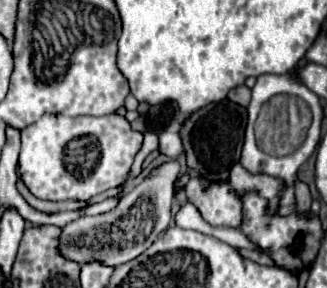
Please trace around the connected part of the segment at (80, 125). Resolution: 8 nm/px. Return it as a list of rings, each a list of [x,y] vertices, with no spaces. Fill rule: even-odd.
[[[46,114],[32,126],[24,128],[20,132],[22,150],[20,150],[20,162],[18,162],[18,174],[22,182],[28,186],[28,190],[40,198],[40,200],[90,200],[96,194],[102,194],[110,188],[122,186],[128,176],[134,162],[134,156],[142,148],[142,134],[132,130],[128,120],[118,114],[108,116],[54,116]]]

